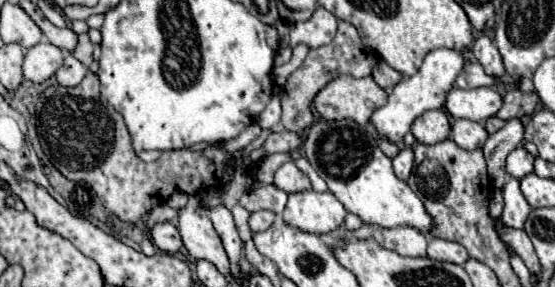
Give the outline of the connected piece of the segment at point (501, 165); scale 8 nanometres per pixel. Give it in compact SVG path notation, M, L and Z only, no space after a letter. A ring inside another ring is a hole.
M513 118L513 120L507 120L505 128L491 134L487 142L481 146L489 168L489 176L495 188L501 188L505 184L505 176L507 176L505 158L519 146L521 140L523 140L523 124L521 120Z

